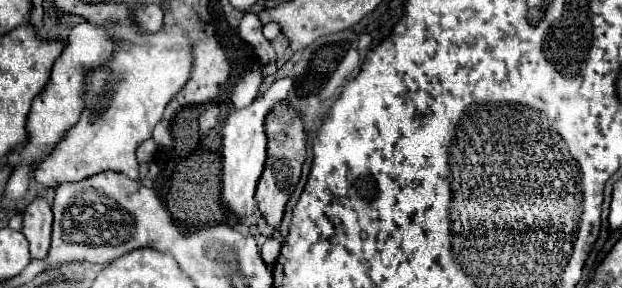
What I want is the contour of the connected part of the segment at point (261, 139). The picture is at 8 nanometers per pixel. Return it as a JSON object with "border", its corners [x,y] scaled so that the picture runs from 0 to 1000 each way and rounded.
{"border":[[[455,267],[445,274],[423,330],[416,330],[400,372],[375,385],[359,441],[359,691],[368,705],[371,733],[384,753],[404,747],[407,719],[410,719],[410,649],[413,628],[420,615],[423,594],[423,566],[426,566],[426,503],[429,503],[429,476],[423,455],[423,420],[426,399],[432,392],[432,378],[455,351],[465,344],[465,316],[471,302],[471,274]]]}

